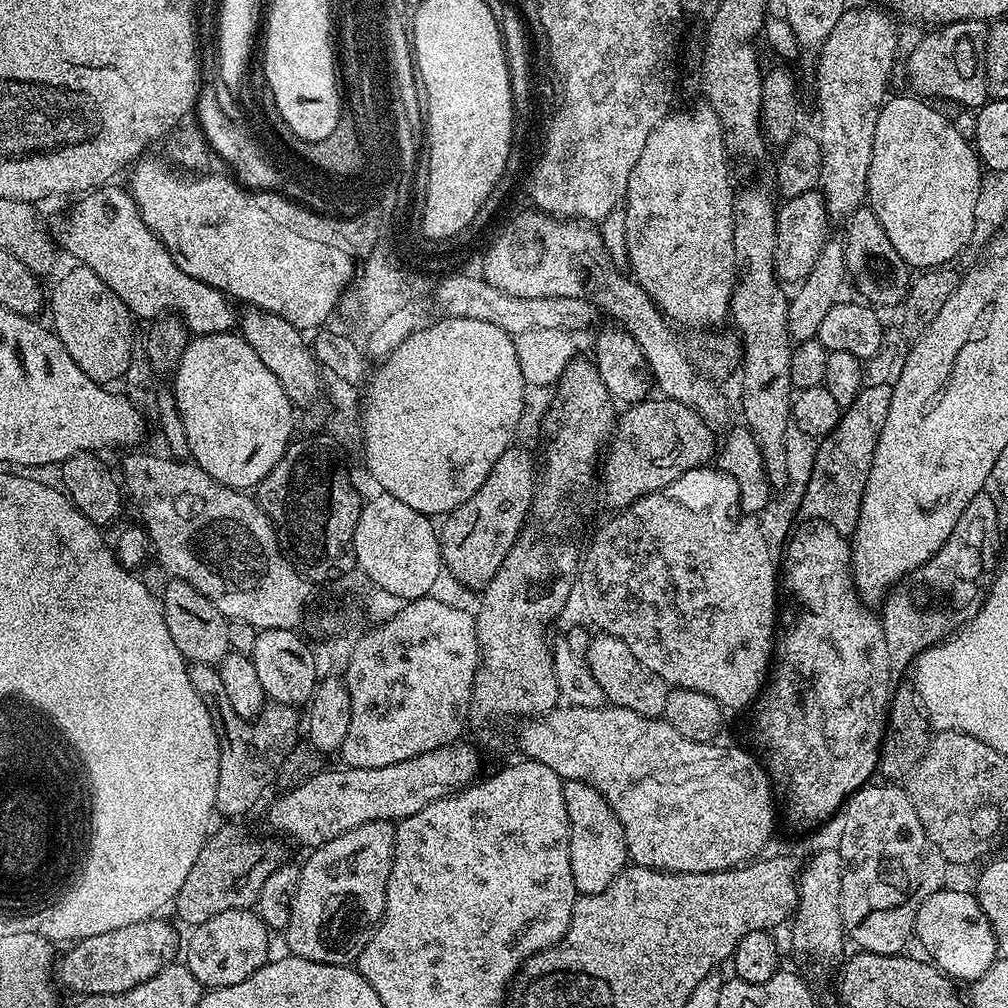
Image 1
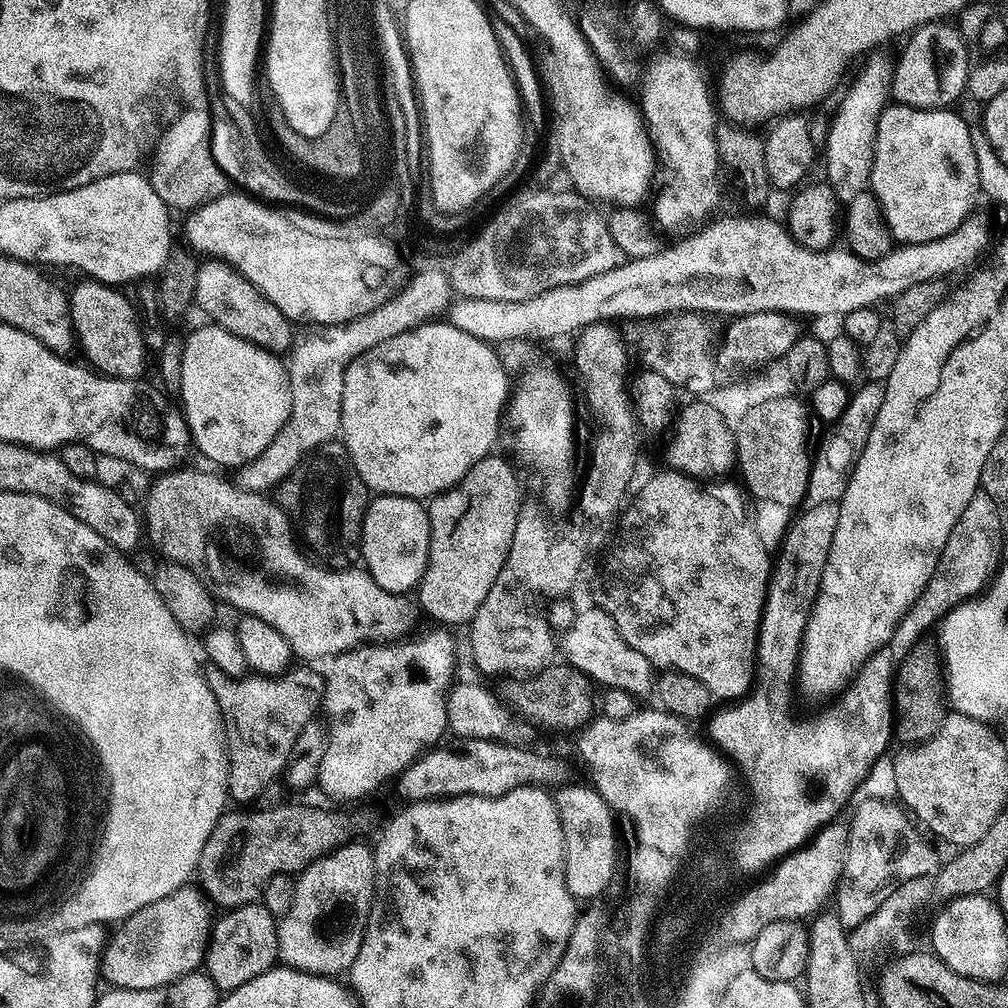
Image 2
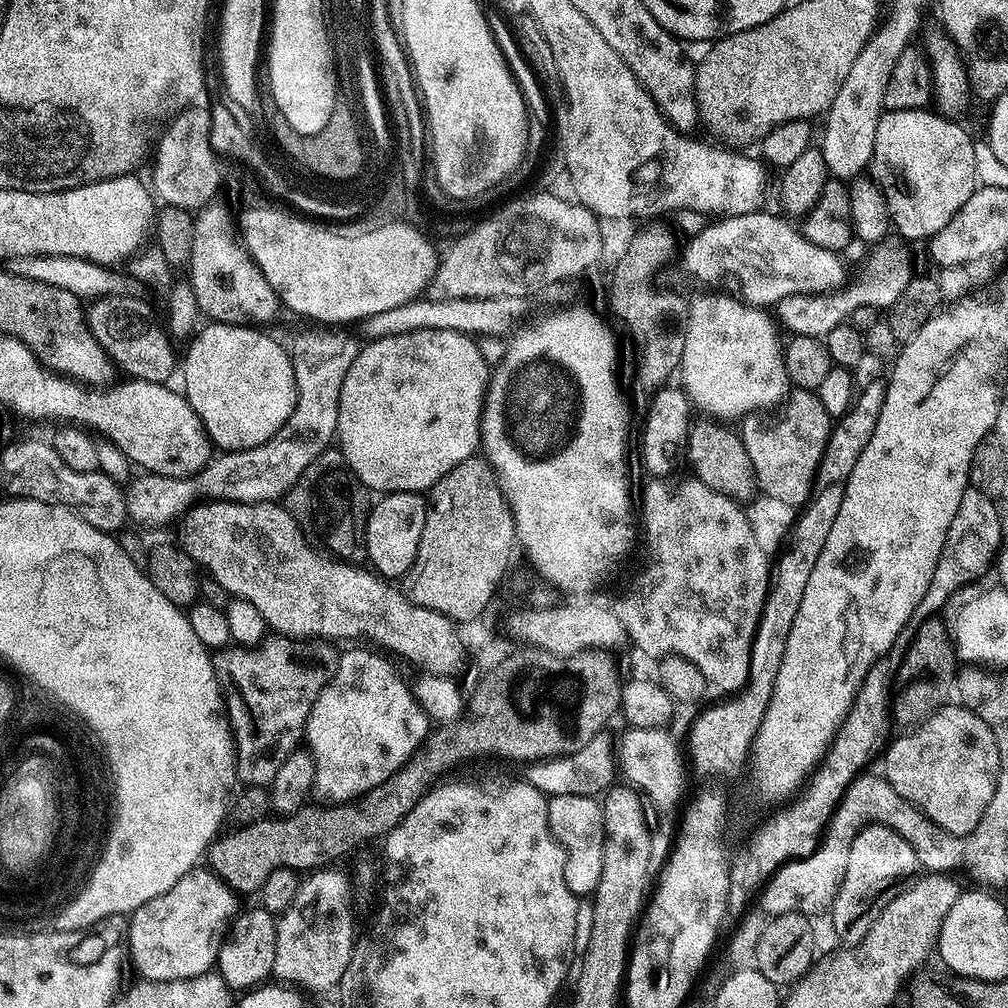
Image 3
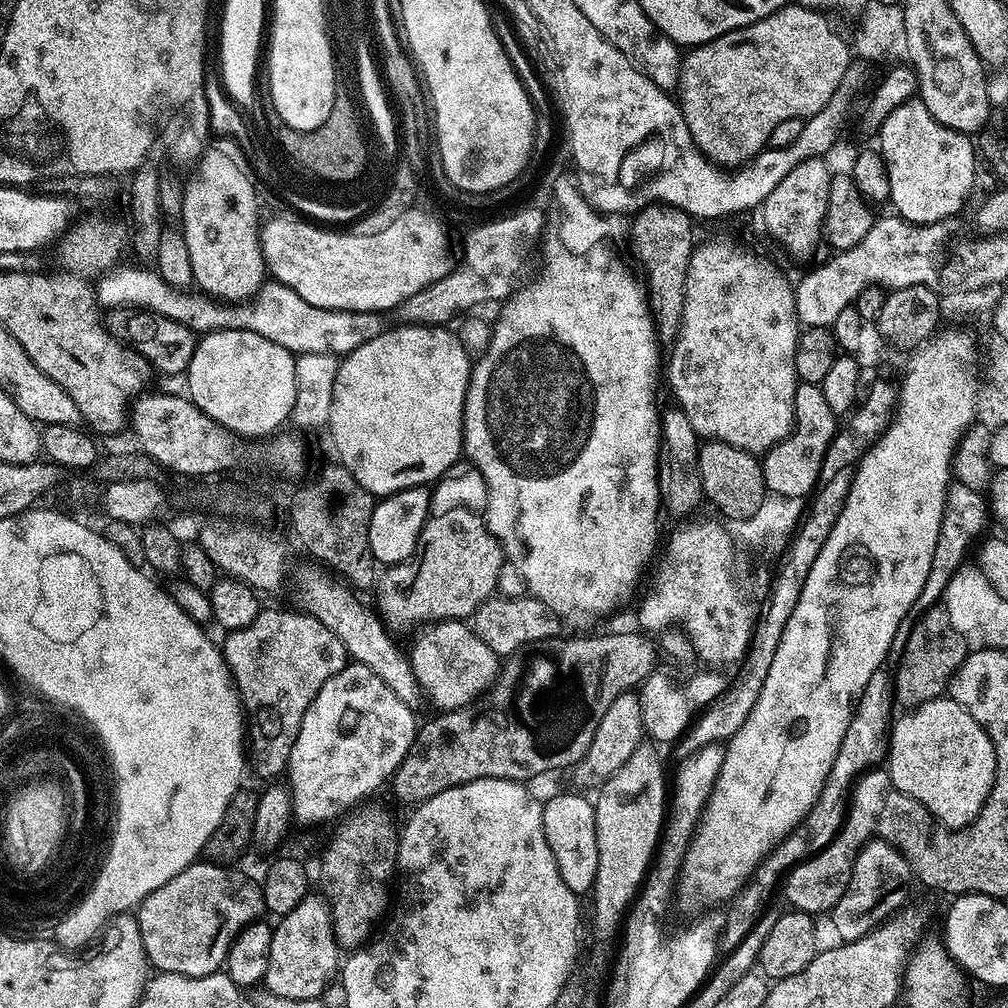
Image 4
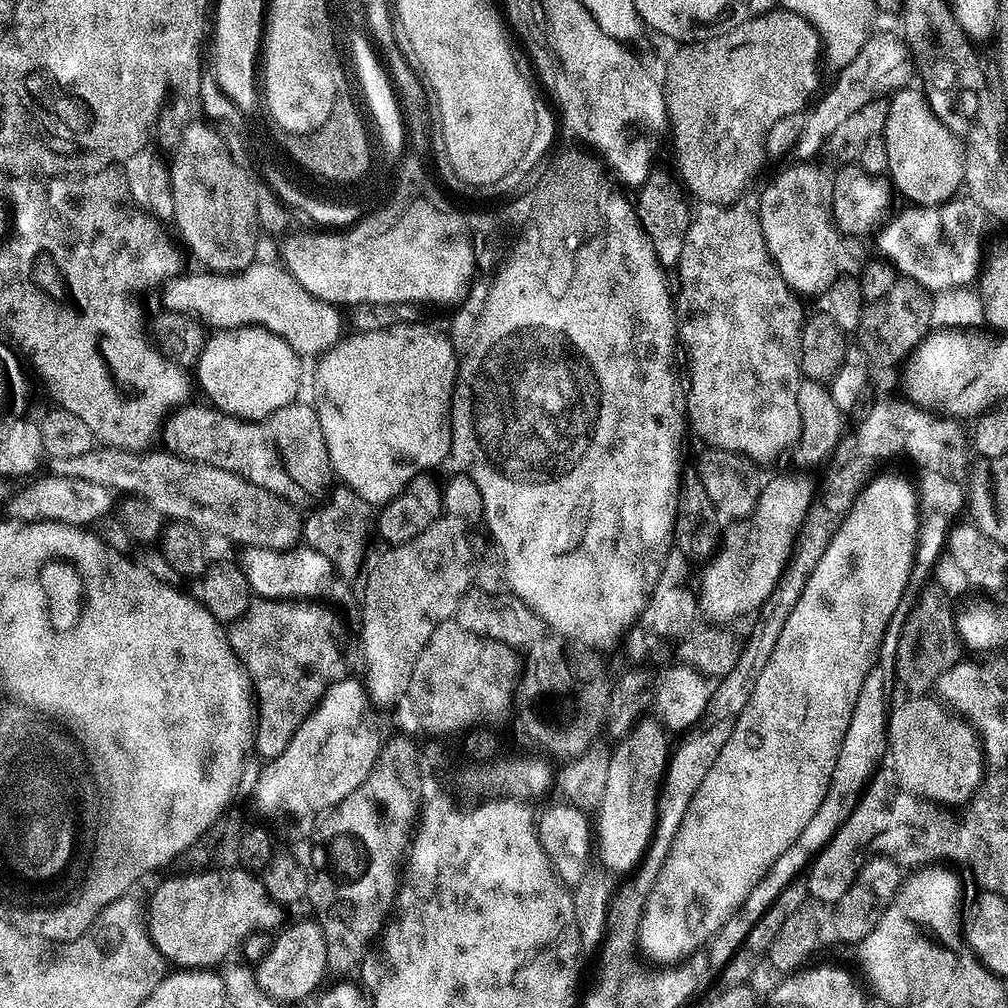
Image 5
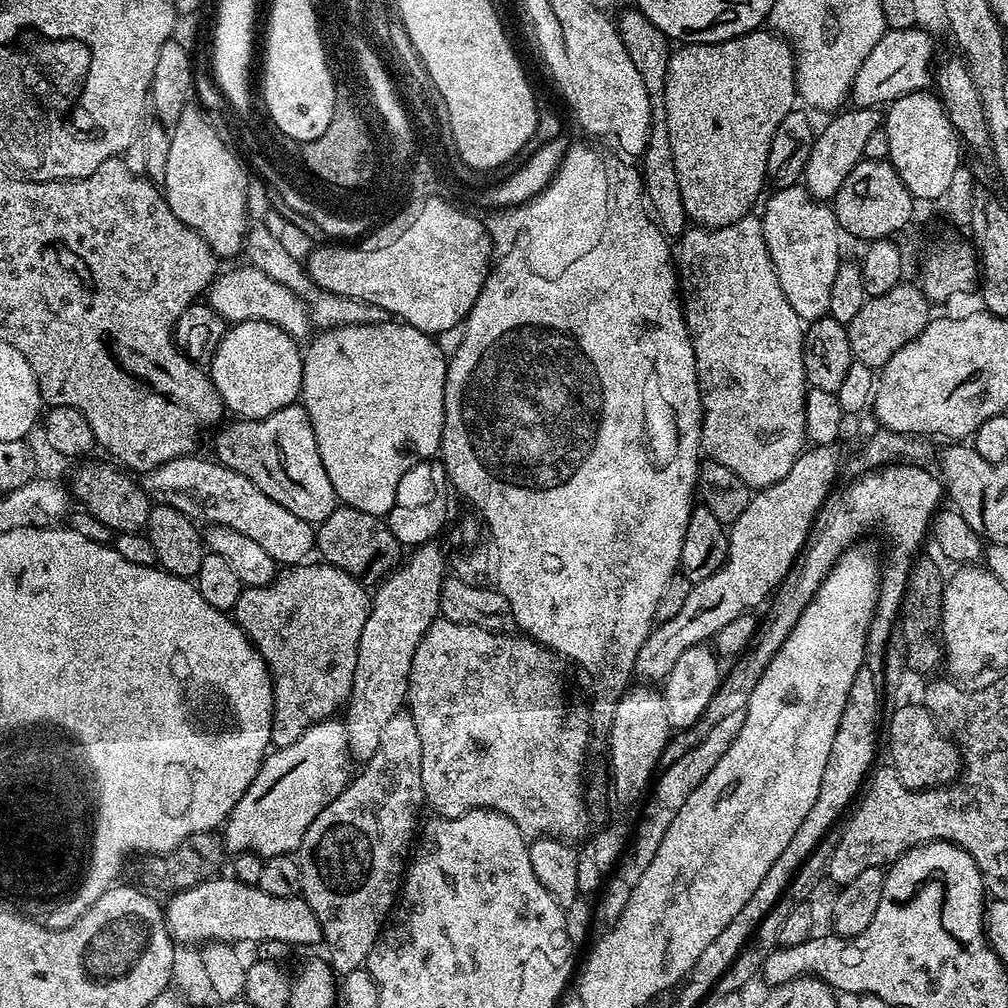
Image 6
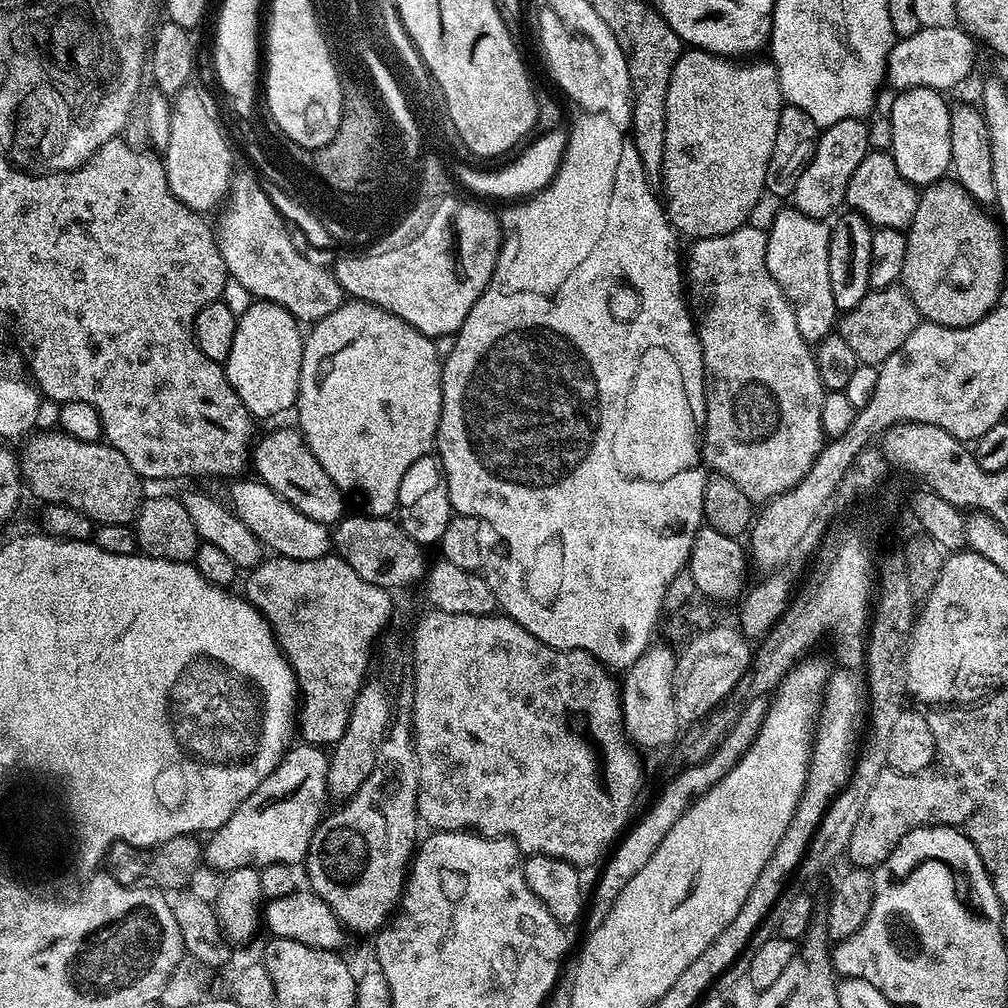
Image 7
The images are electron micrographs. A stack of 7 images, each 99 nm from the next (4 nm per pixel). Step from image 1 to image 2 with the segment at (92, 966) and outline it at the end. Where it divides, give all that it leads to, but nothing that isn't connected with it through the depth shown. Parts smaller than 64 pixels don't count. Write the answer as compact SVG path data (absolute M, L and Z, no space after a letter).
M196 886L179 888L166 894L166 898L158 898L158 902L150 902L150 906L142 906L142 910L138 910L117 927L120 929L113 936L111 933L107 937L100 957L100 976L108 979L112 988L150 990L163 984L173 984L197 971L205 963L205 952L214 923L214 916L208 913L208 908L210 909L209 901Z

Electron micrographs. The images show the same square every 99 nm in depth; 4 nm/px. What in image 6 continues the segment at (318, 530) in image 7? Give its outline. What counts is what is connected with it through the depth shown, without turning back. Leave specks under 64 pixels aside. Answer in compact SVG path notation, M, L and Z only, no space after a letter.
M193 454L174 458L170 462L158 466L153 472L147 473L143 477L143 489L153 501L168 504L174 510L180 511L181 514L191 517L196 522L204 520L203 523L206 524L230 526L231 529L244 534L246 538L251 538L257 542L258 546L262 550L266 550L266 554L269 554L272 560L279 565L295 566L303 563L309 557L307 554L315 549L316 543L315 527L312 524L291 513L290 510L279 505L272 498L267 497L245 475L238 474L232 468L216 463L211 459L209 459L210 461L199 460L198 457L199 455Z

